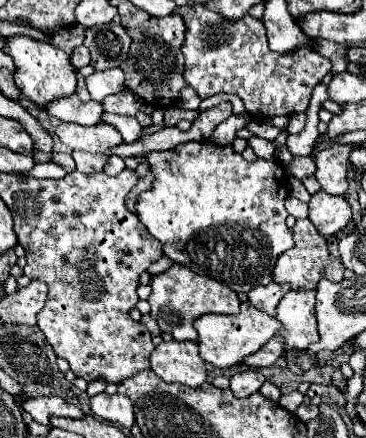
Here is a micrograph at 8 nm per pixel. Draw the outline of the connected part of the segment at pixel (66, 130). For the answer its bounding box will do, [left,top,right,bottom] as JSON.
[56,123,124,155]

